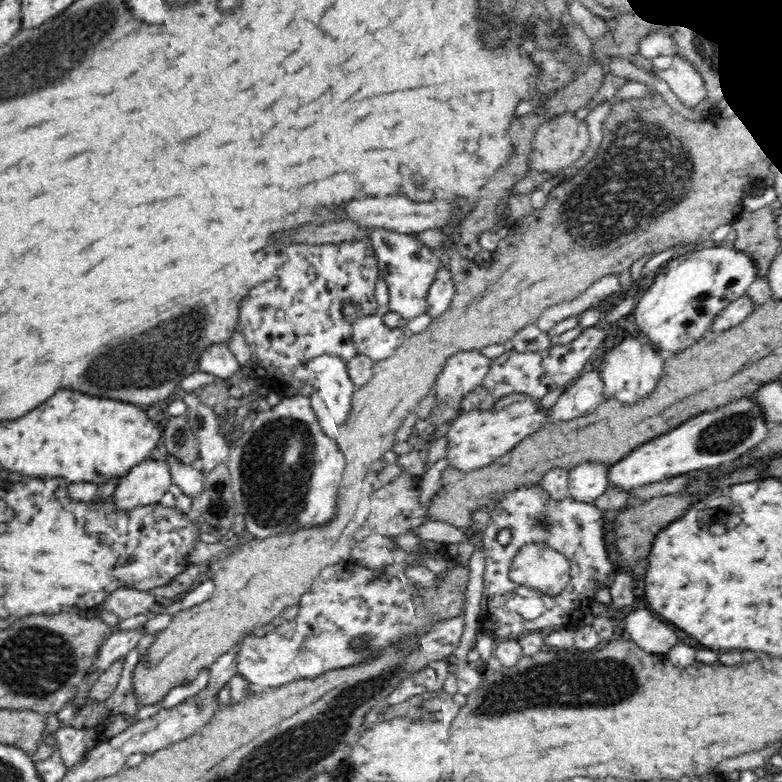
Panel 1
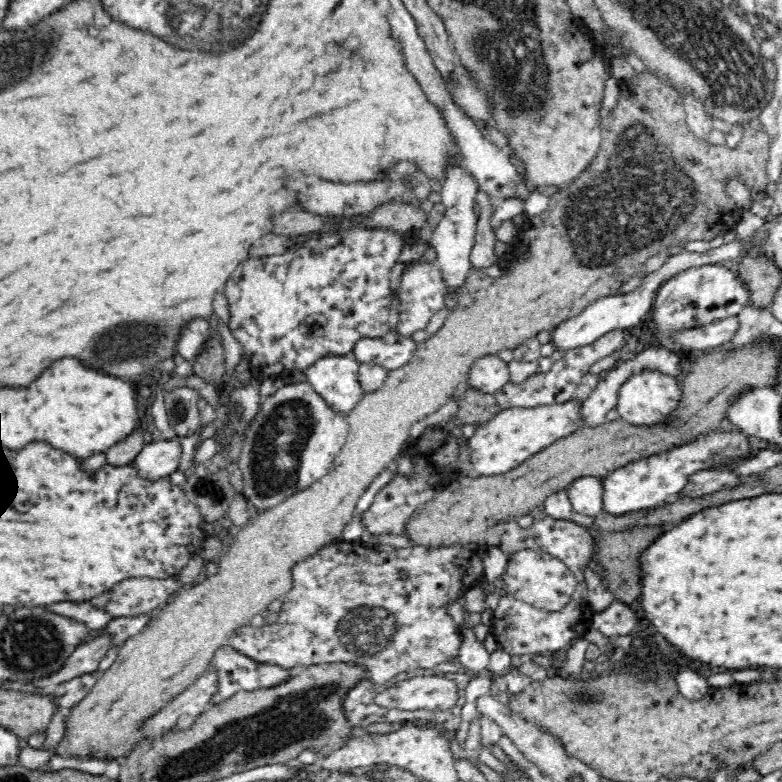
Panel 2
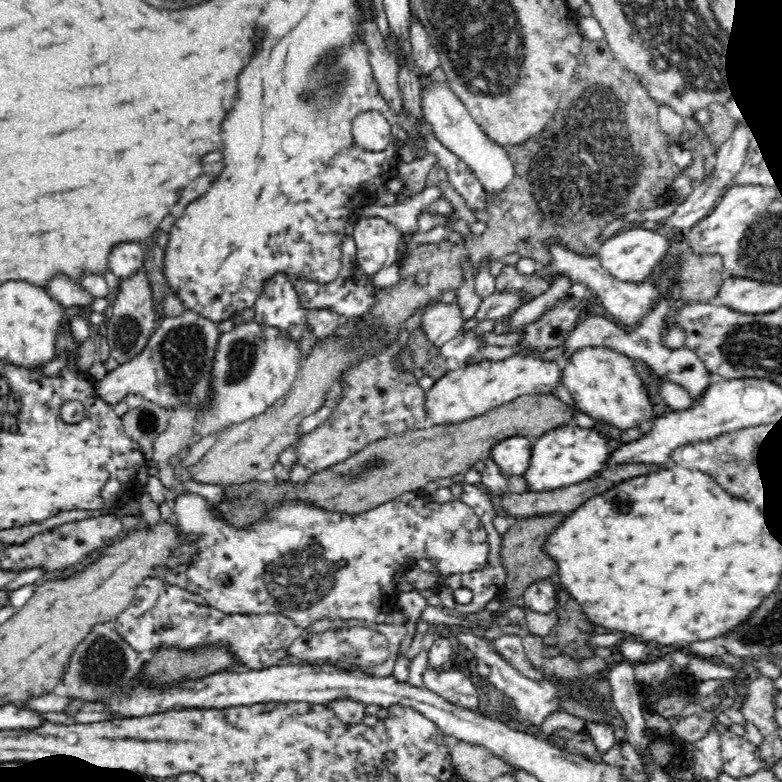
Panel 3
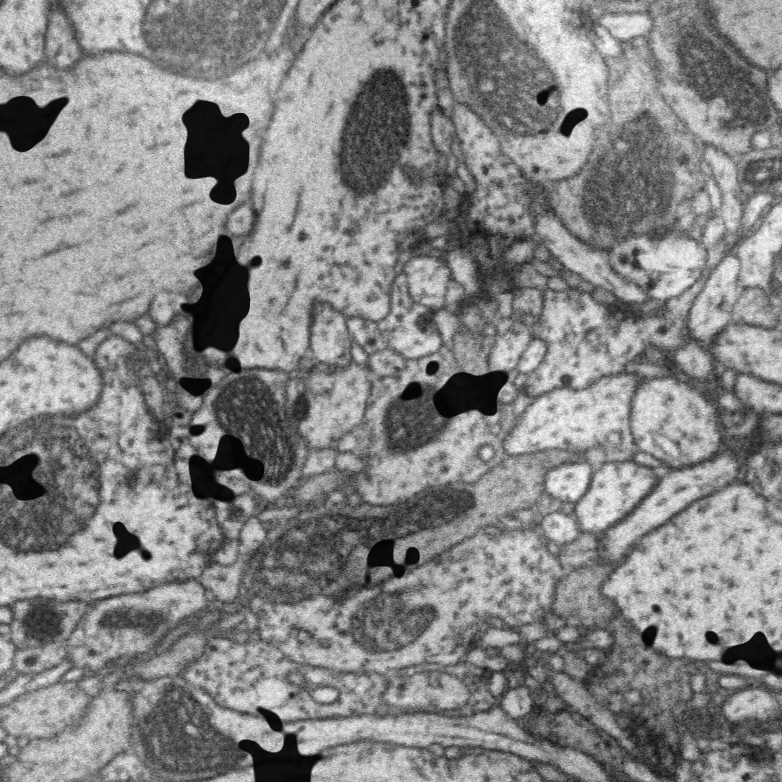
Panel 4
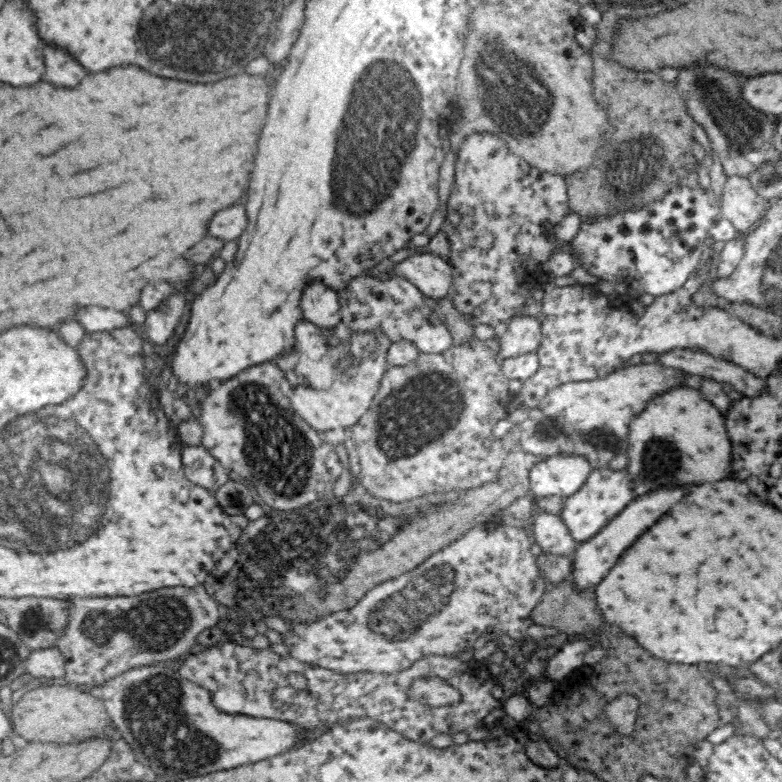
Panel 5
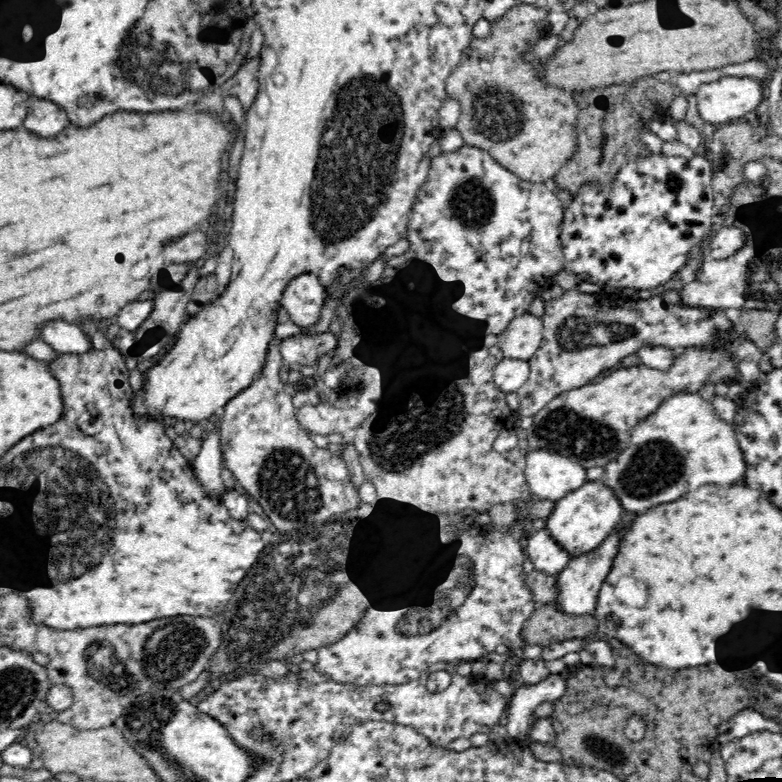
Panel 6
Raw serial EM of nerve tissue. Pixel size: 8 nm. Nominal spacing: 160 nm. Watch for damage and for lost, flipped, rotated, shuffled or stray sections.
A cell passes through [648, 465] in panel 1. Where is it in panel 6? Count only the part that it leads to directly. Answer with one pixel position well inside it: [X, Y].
[582, 522]

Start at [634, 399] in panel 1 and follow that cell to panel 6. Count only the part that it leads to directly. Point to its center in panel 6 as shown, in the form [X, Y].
[684, 445]

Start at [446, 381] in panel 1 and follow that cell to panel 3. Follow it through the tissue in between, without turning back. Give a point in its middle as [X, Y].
[440, 323]

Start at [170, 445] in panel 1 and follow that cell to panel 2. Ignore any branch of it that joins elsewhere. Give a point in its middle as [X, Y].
[183, 404]

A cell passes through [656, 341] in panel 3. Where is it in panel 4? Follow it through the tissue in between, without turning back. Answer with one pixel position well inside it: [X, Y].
[712, 311]

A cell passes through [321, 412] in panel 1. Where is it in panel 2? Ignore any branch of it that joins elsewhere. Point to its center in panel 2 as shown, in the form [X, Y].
[335, 378]

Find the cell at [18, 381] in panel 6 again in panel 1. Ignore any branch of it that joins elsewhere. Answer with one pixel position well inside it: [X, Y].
[86, 440]

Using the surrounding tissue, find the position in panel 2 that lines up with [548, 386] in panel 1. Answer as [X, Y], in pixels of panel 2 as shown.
[553, 400]

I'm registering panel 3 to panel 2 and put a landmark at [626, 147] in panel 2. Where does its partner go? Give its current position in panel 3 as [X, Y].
[585, 116]

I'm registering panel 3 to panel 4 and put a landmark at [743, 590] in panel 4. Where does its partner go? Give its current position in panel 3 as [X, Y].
[671, 566]

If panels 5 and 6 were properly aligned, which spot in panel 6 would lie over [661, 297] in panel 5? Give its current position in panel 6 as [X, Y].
[651, 298]

